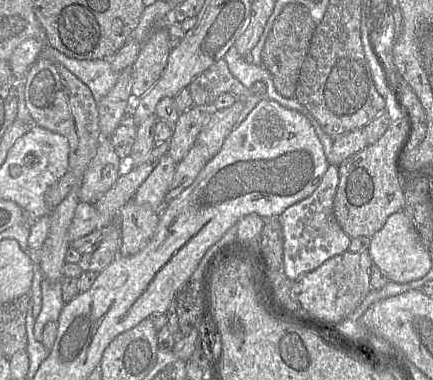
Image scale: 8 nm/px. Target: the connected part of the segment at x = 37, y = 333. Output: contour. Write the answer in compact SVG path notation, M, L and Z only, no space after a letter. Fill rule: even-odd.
M43 278L41 281L41 310L35 319L33 334L41 342L44 326L47 322L57 322L64 306L60 281Z

